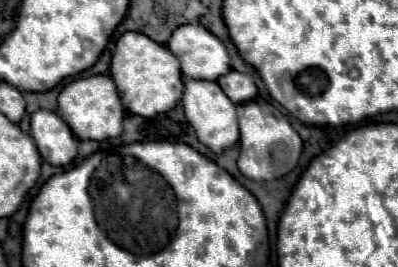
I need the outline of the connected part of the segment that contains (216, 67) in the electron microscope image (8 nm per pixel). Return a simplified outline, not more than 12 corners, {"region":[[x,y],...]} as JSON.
{"region":[[199,23],[179,25],[167,47],[187,79],[231,71],[225,45]]}

